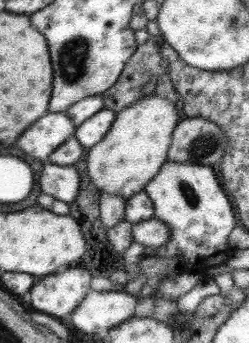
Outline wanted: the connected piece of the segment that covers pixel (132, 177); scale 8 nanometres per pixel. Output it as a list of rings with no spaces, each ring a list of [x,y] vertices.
[[[157,92],[121,109],[105,137],[88,153],[87,175],[91,183],[100,193],[119,195],[125,200],[144,191],[145,185],[157,175],[161,165],[168,161],[173,130],[180,119],[176,104],[163,99]]]

